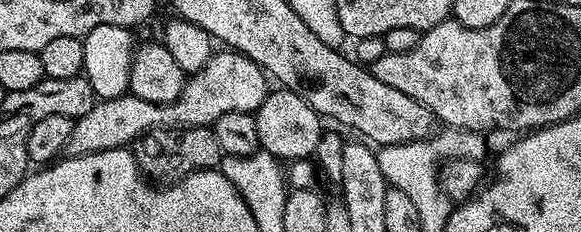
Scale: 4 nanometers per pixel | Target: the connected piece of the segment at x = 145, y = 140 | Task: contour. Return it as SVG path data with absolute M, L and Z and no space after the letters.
M187 126L184 130L150 130L148 134L143 134L135 139L133 153L135 162L139 165L139 173L144 178L163 188L174 186L182 178L187 178L199 170L216 169L224 156L221 144L217 144L217 136L214 129L206 126Z

